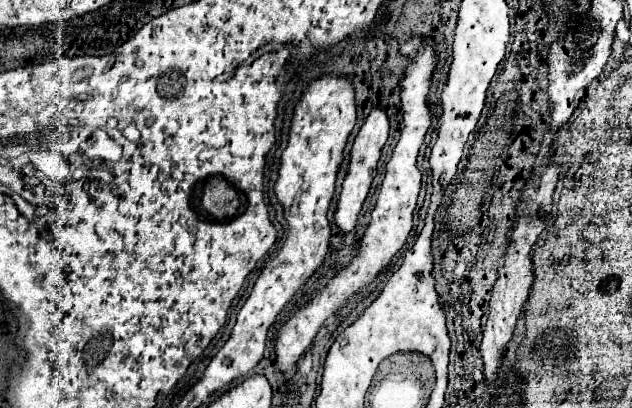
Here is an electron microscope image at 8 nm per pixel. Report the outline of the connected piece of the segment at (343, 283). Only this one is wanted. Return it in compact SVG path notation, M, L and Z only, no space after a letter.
M413 36L411 42L401 46L401 54L413 58L413 62L407 66L405 76L401 80L401 102L403 102L401 112L405 118L405 124L401 128L401 140L397 142L393 156L387 164L383 186L381 186L375 210L371 212L371 222L365 230L365 236L361 238L359 254L355 256L351 266L347 266L343 272L339 272L307 306L299 308L299 312L295 312L287 320L287 324L279 330L279 338L275 342L275 352L277 352L277 364L285 372L285 378L293 376L295 362L309 348L309 344L313 342L319 328L325 326L327 320L337 314L337 310L349 300L349 296L353 296L361 286L371 282L377 276L377 272L391 262L391 258L405 244L405 240L413 228L411 220L413 220L413 211L417 204L419 190L421 190L421 172L417 170L415 162L417 162L417 152L423 144L425 132L431 124L431 116L429 116L429 108L427 108L427 92L429 92L429 78L431 78L433 68L435 68L435 52L433 52L433 44L429 40L421 40L421 36Z

